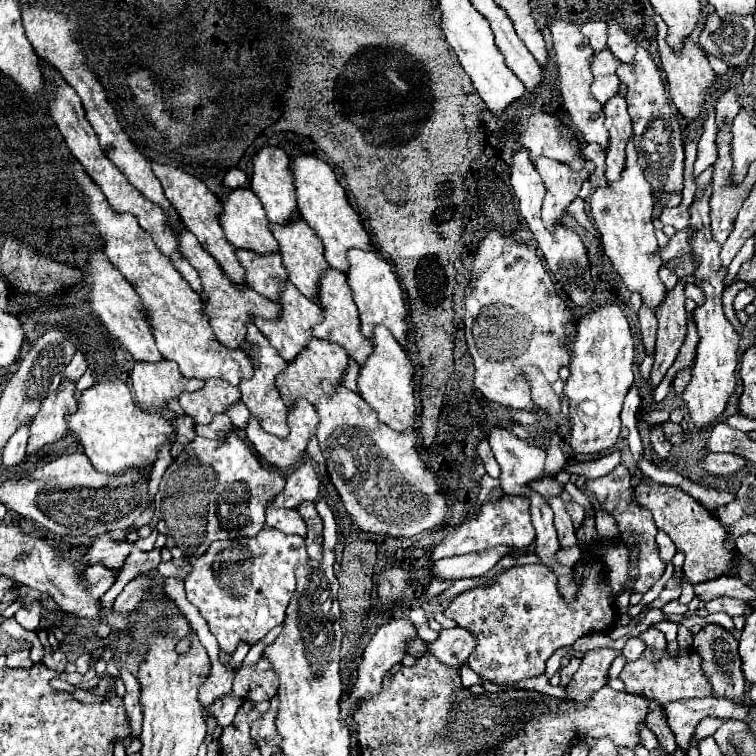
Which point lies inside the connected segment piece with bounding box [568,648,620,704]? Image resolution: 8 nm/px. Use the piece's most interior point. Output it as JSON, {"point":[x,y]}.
{"point":[591,676]}

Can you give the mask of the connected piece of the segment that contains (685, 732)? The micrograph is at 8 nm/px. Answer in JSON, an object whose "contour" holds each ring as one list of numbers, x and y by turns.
{"contour":[[688,698,688,700,672,700,662,704,668,726,676,736,676,742,682,750,688,750,690,736,694,734,696,724,704,716,720,716,724,718,736,718,744,720,748,706,734,706,732,702,724,702,718,698]]}

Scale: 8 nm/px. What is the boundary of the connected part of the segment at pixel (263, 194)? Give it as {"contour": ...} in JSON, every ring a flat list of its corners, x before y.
{"contour":[[266,146,252,158,250,190,262,202,270,222,288,222,298,214,294,186,288,172,288,156,282,148]]}

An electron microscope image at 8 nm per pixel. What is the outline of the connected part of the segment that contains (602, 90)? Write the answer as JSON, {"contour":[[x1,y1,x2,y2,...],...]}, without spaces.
{"contour":[[600,50,594,54,592,58,592,74,594,74,594,82,590,86,590,92,594,94,594,98,598,102,606,102,608,98,612,98,614,94,620,92,620,80,616,76,616,66,620,62,608,52,608,50]]}

